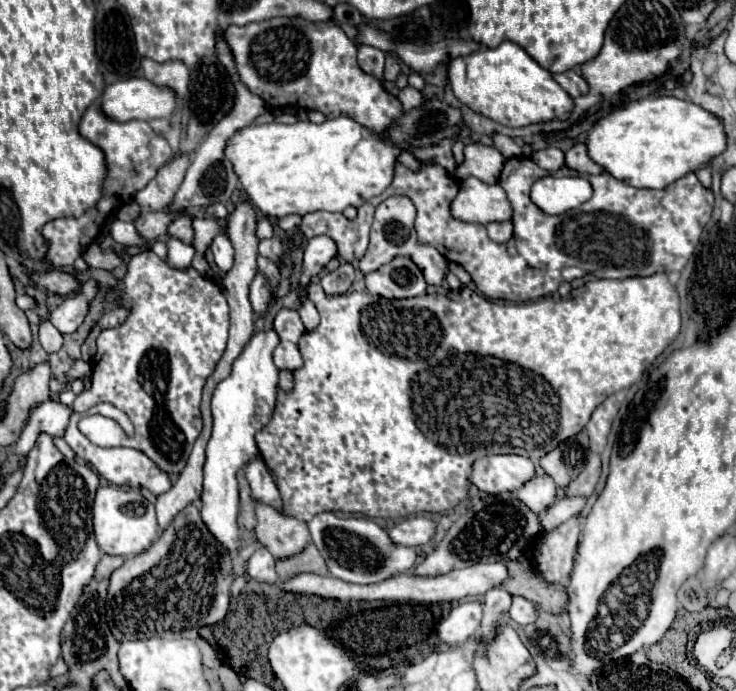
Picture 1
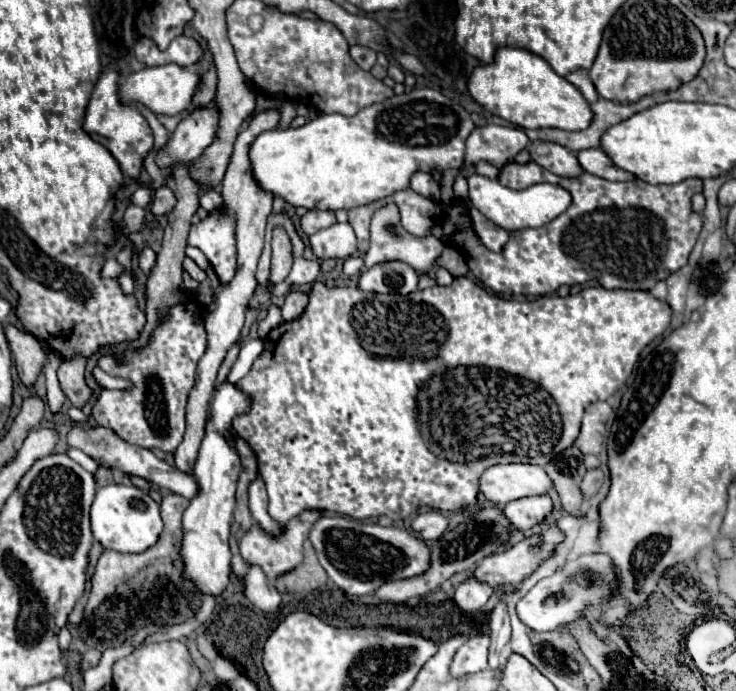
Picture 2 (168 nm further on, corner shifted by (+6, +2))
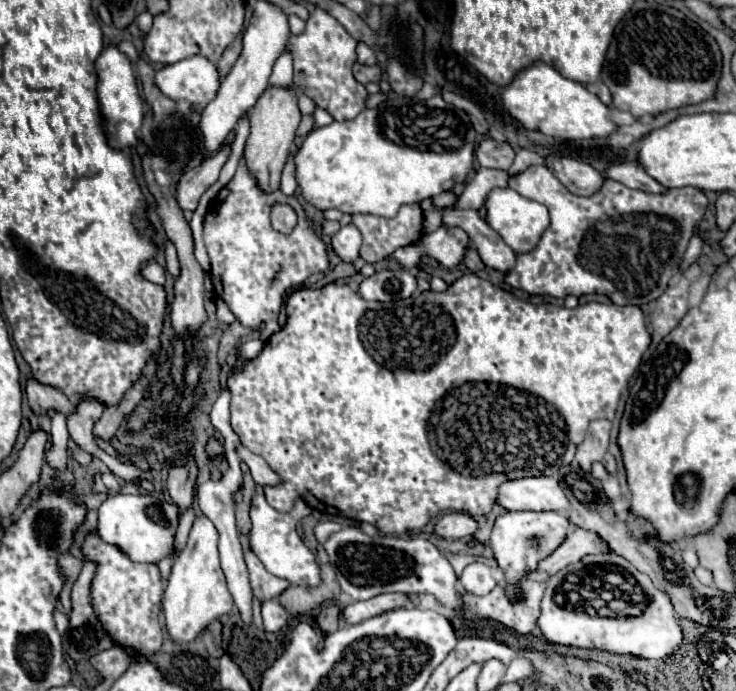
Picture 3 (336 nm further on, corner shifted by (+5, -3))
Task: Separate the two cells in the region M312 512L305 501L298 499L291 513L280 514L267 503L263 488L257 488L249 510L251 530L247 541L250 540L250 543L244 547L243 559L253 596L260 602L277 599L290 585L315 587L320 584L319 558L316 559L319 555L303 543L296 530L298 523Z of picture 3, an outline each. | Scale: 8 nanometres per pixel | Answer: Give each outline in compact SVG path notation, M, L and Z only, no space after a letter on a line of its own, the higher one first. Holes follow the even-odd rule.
M262 487L257 488L253 499L251 499L249 510L251 530L247 537L247 541L250 540L250 543L247 543L247 546L262 561L269 573L281 579L291 581L292 585L315 587L321 582L319 558L316 559L316 556L319 555L312 552L303 543L296 530L298 523L312 512L313 510L305 501L298 499L291 513L280 514L279 511L273 509L267 503Z
M248 546L244 547L243 559L248 570L253 596L258 598L260 602L268 599L277 599L287 587L292 585L291 581L281 579L269 573L262 561L258 559Z

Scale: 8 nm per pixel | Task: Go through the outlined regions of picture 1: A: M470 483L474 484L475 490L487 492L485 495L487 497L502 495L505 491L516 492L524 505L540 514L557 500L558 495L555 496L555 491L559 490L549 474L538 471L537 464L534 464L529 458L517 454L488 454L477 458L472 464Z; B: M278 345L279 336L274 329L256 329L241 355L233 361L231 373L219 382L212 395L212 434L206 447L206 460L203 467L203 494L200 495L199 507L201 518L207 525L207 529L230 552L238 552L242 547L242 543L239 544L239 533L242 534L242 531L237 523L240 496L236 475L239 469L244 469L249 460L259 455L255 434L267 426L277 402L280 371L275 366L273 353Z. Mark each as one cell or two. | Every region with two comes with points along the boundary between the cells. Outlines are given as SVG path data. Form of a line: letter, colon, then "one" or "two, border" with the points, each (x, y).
A: two, border (538, 471), (526, 481), (516, 491)
B: one

